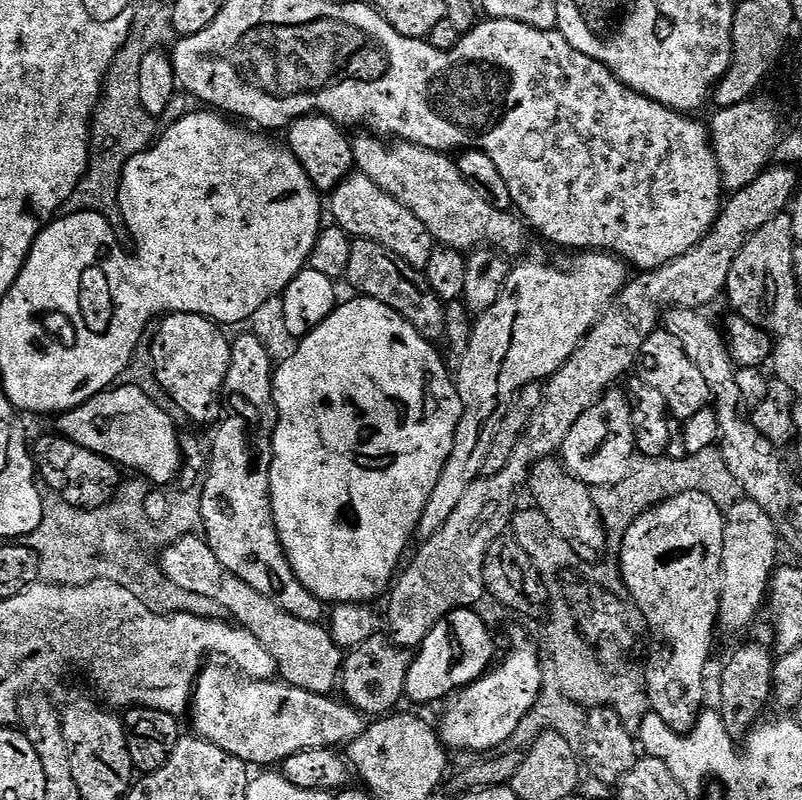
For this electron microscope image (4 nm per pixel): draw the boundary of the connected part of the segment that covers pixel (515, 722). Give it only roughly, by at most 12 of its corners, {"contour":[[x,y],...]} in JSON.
{"contour":[[530,645],[455,693],[445,749],[503,749],[545,691]]}

